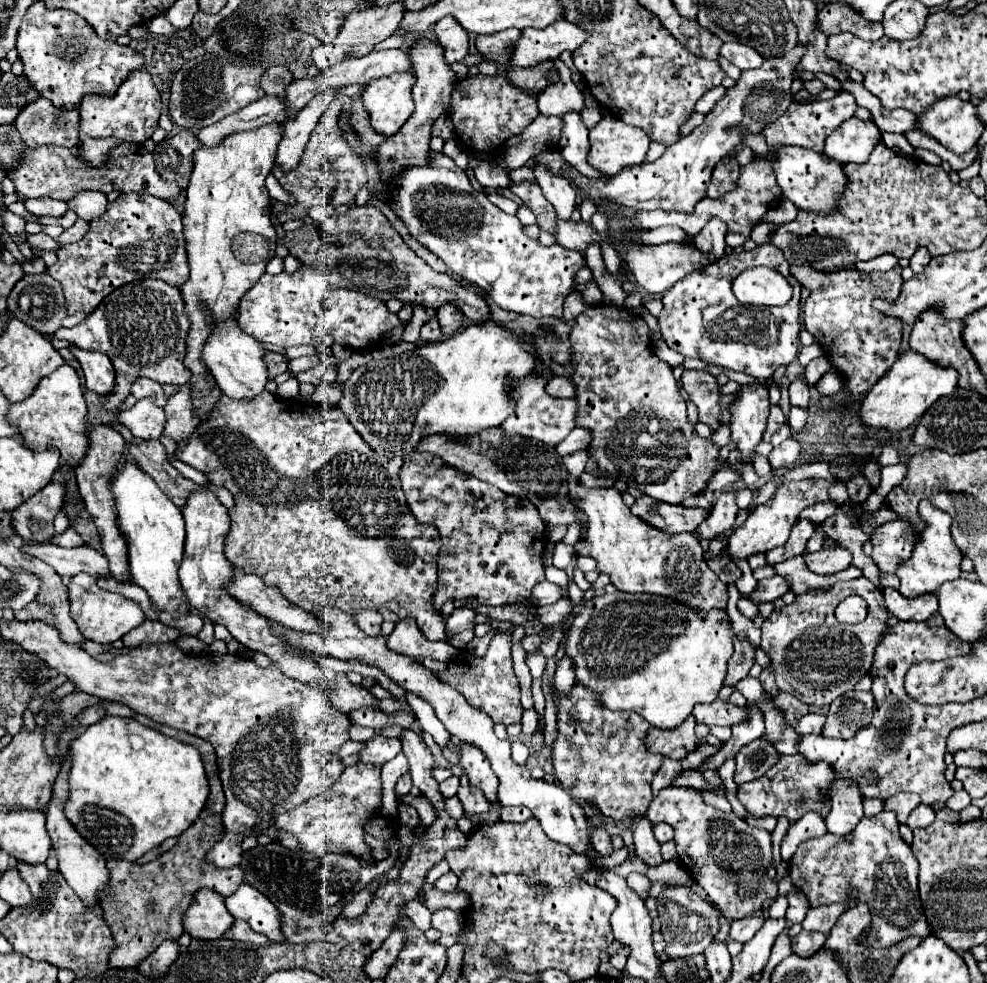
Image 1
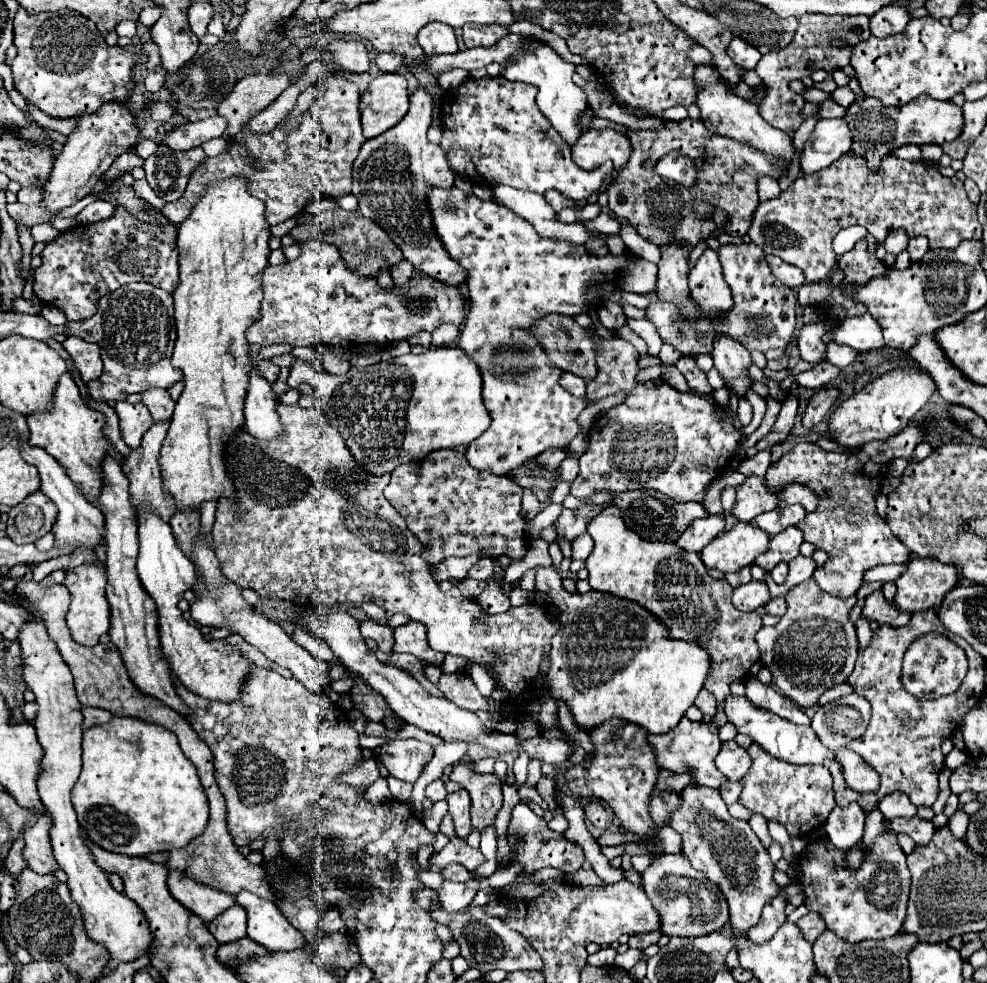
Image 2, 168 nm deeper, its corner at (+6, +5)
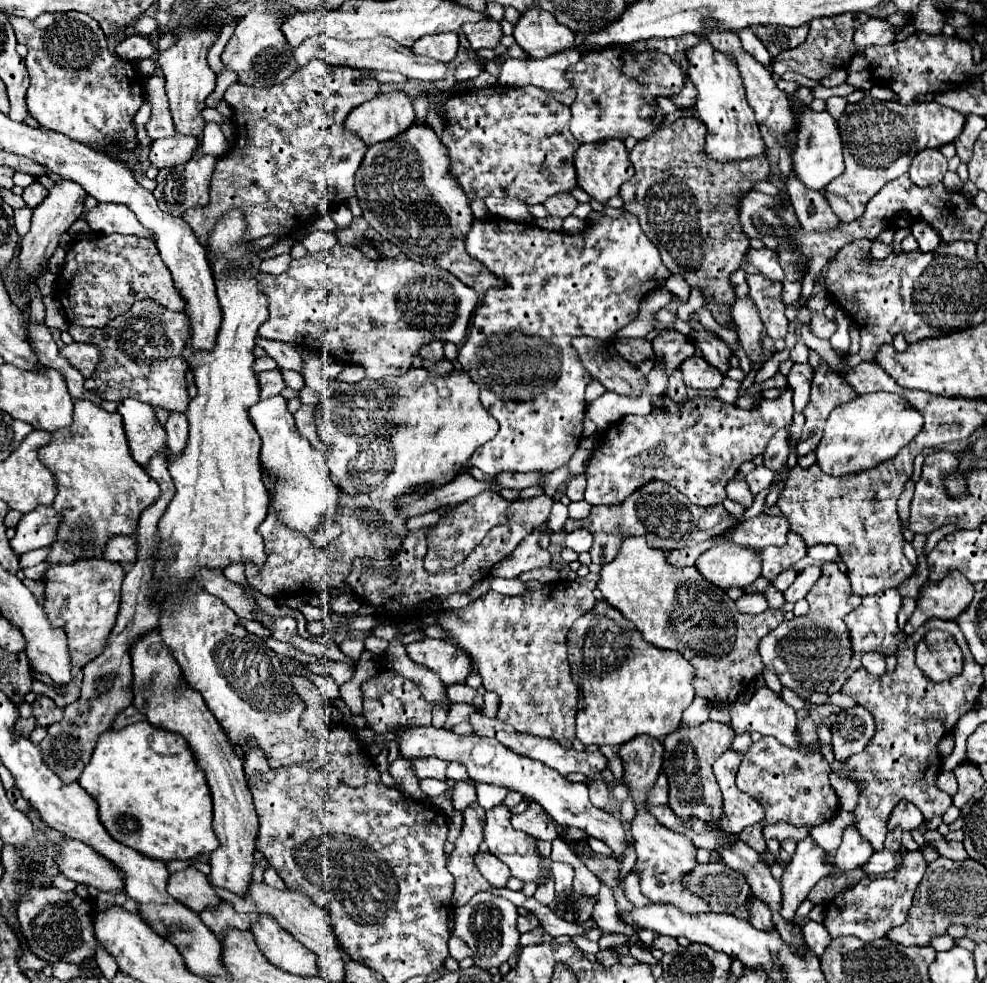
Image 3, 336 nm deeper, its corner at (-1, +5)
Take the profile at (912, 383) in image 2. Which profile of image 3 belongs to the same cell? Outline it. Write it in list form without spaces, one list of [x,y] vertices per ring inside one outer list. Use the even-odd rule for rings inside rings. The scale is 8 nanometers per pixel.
[[[867,393],[861,397],[855,397],[853,401],[839,405],[835,411],[831,411],[831,415],[827,417],[825,423],[825,431],[823,431],[823,439],[817,445],[817,465],[833,477],[845,477],[851,473],[861,473],[861,471],[869,471],[875,469],[877,465],[893,459],[905,445],[909,445],[917,433],[923,427],[923,417],[917,409],[913,409],[903,397],[893,397],[891,393]]]

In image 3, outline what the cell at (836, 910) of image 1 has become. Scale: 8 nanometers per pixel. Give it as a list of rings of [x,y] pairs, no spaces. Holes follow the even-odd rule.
[[[809,921],[805,927],[803,927],[803,939],[807,943],[807,947],[819,957],[827,943],[831,941],[831,935],[825,931],[825,925],[823,923],[817,923],[817,921]]]

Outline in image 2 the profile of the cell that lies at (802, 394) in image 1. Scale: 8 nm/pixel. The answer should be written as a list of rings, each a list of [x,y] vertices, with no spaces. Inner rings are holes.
[[[790,393],[786,397],[786,401],[782,403],[782,409],[780,409],[780,415],[772,427],[772,431],[756,445],[758,451],[762,449],[768,449],[772,445],[776,445],[778,441],[784,441],[794,425],[794,419],[796,419],[796,413],[798,413],[798,393]]]

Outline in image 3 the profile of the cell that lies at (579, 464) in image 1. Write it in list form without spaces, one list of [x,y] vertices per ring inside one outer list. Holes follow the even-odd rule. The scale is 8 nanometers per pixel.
[[[575,475],[571,477],[567,489],[565,489],[565,495],[571,499],[571,501],[581,501],[583,499],[583,491],[585,491],[585,475]]]

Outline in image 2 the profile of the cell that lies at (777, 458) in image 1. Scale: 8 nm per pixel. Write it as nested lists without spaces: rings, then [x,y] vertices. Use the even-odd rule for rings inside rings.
[[[760,451],[756,457],[740,461],[738,471],[742,475],[764,475],[770,463],[772,463],[772,451]]]

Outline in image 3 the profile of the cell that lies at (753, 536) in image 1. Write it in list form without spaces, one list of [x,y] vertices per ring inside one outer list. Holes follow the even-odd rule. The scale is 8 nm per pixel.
[[[735,543],[713,545],[705,551],[695,567],[715,587],[727,591],[731,587],[745,589],[761,575],[761,559],[755,549],[737,547]]]

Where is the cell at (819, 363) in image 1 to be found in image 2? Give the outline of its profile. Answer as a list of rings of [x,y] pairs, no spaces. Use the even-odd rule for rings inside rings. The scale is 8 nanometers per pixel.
[[[822,321],[818,323],[806,323],[798,337],[798,349],[800,359],[808,363],[816,363],[826,359],[826,343],[822,341],[822,335],[826,333],[826,327]]]

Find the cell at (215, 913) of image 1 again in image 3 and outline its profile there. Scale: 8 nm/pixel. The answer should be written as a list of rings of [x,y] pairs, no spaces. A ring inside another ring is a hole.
[[[187,867],[183,871],[175,871],[169,877],[167,883],[167,891],[185,907],[189,907],[191,911],[199,913],[205,907],[211,907],[215,903],[219,903],[217,893],[213,891],[209,879],[197,871],[195,867]]]

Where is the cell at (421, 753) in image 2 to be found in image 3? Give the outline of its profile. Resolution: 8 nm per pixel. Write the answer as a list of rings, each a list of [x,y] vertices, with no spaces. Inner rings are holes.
[[[431,757],[431,759],[413,759],[413,767],[415,767],[415,773],[419,779],[425,779],[425,777],[433,777],[433,779],[439,779],[439,781],[445,781],[445,767],[447,763],[437,759],[437,757]]]

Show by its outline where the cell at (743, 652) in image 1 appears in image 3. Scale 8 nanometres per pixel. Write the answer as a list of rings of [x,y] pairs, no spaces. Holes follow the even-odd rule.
[[[643,537],[623,541],[615,561],[603,565],[597,587],[611,607],[635,623],[647,643],[679,651],[695,667],[695,693],[711,703],[735,703],[739,693],[763,671],[757,645],[785,617],[783,611],[773,609],[761,615],[739,613],[727,593],[707,583],[695,567],[671,567],[665,553],[651,549]]]

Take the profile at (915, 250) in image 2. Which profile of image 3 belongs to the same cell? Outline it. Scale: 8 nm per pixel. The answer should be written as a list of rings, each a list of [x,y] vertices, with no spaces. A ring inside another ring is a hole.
[[[915,221],[915,223],[911,225],[911,229],[913,229],[913,237],[917,239],[921,251],[933,251],[933,249],[937,249],[937,245],[941,243],[939,233],[937,233],[935,227],[931,227],[929,223]]]

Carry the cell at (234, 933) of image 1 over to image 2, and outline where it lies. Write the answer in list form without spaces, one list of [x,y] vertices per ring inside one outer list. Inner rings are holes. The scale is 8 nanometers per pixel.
[[[240,905],[230,907],[208,925],[208,931],[216,937],[218,943],[238,941],[246,937],[246,911]]]

